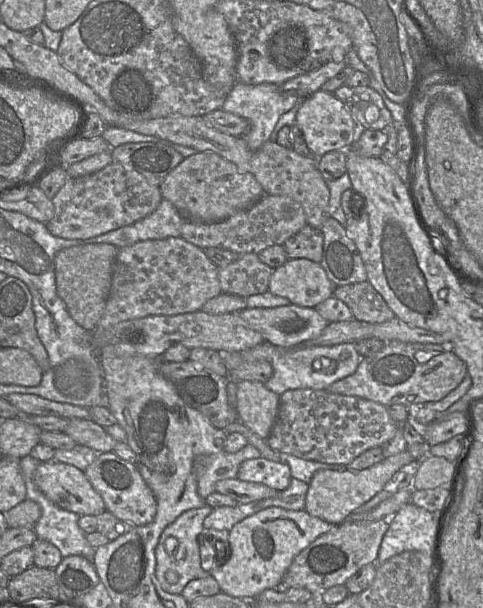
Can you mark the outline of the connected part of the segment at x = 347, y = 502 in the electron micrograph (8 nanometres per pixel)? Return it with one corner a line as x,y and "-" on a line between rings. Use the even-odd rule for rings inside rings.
405,450
398,455
387,457
380,463
364,470
318,470
308,484
305,510
312,516
339,526
349,519
354,511
390,484
393,475
398,470
414,460
413,456

